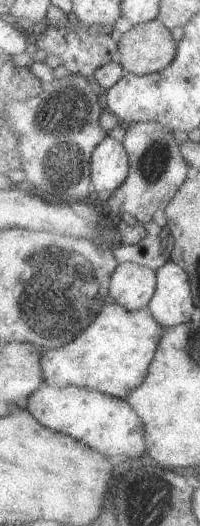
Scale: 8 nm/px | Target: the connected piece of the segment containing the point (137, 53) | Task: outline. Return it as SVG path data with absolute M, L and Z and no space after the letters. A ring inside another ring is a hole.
M159 18L124 28L119 41L118 62L126 72L140 76L168 68L178 54L179 42Z

